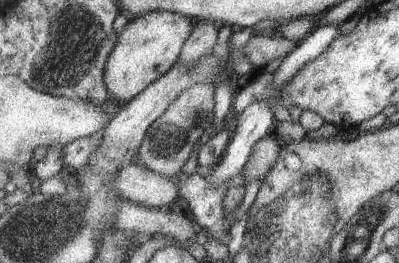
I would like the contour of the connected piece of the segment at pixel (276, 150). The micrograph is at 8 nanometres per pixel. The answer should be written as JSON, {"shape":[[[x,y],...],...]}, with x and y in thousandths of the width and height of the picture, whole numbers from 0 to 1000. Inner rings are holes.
{"shape":[[[687,510],[662,521],[649,544],[642,544],[629,605],[607,658],[614,673],[614,707],[644,681],[659,688],[694,620],[704,570],[707,548]]]}

